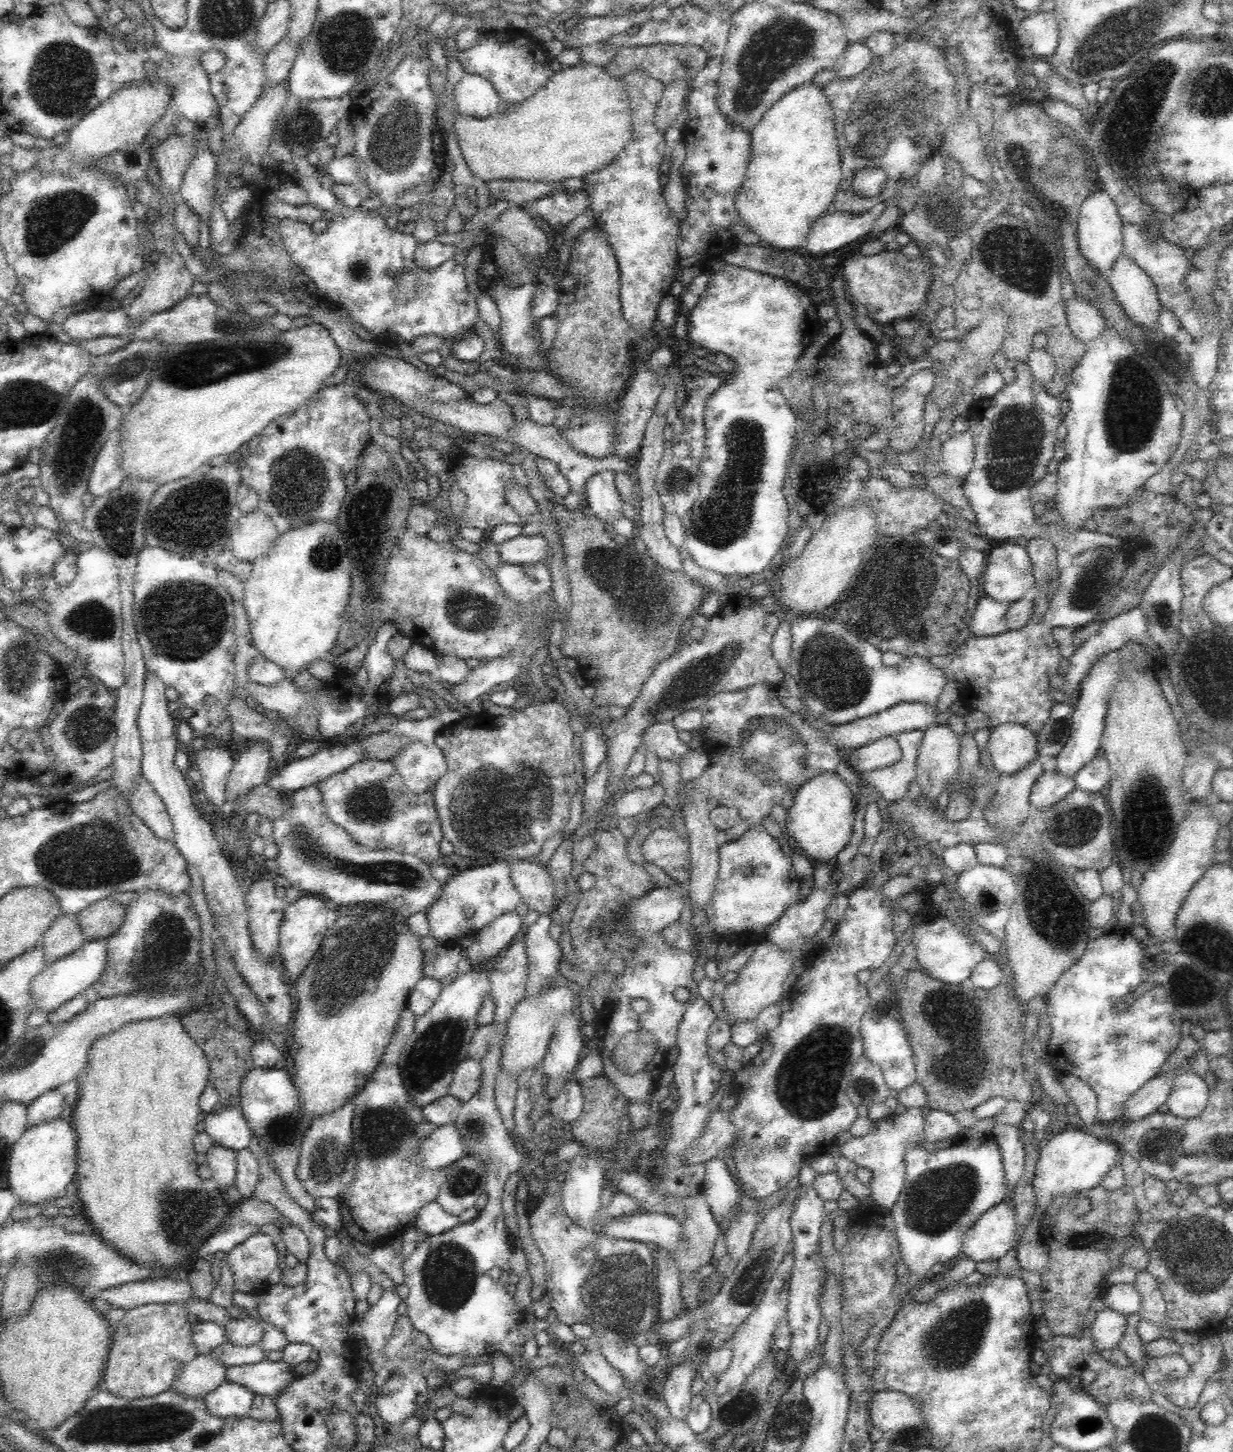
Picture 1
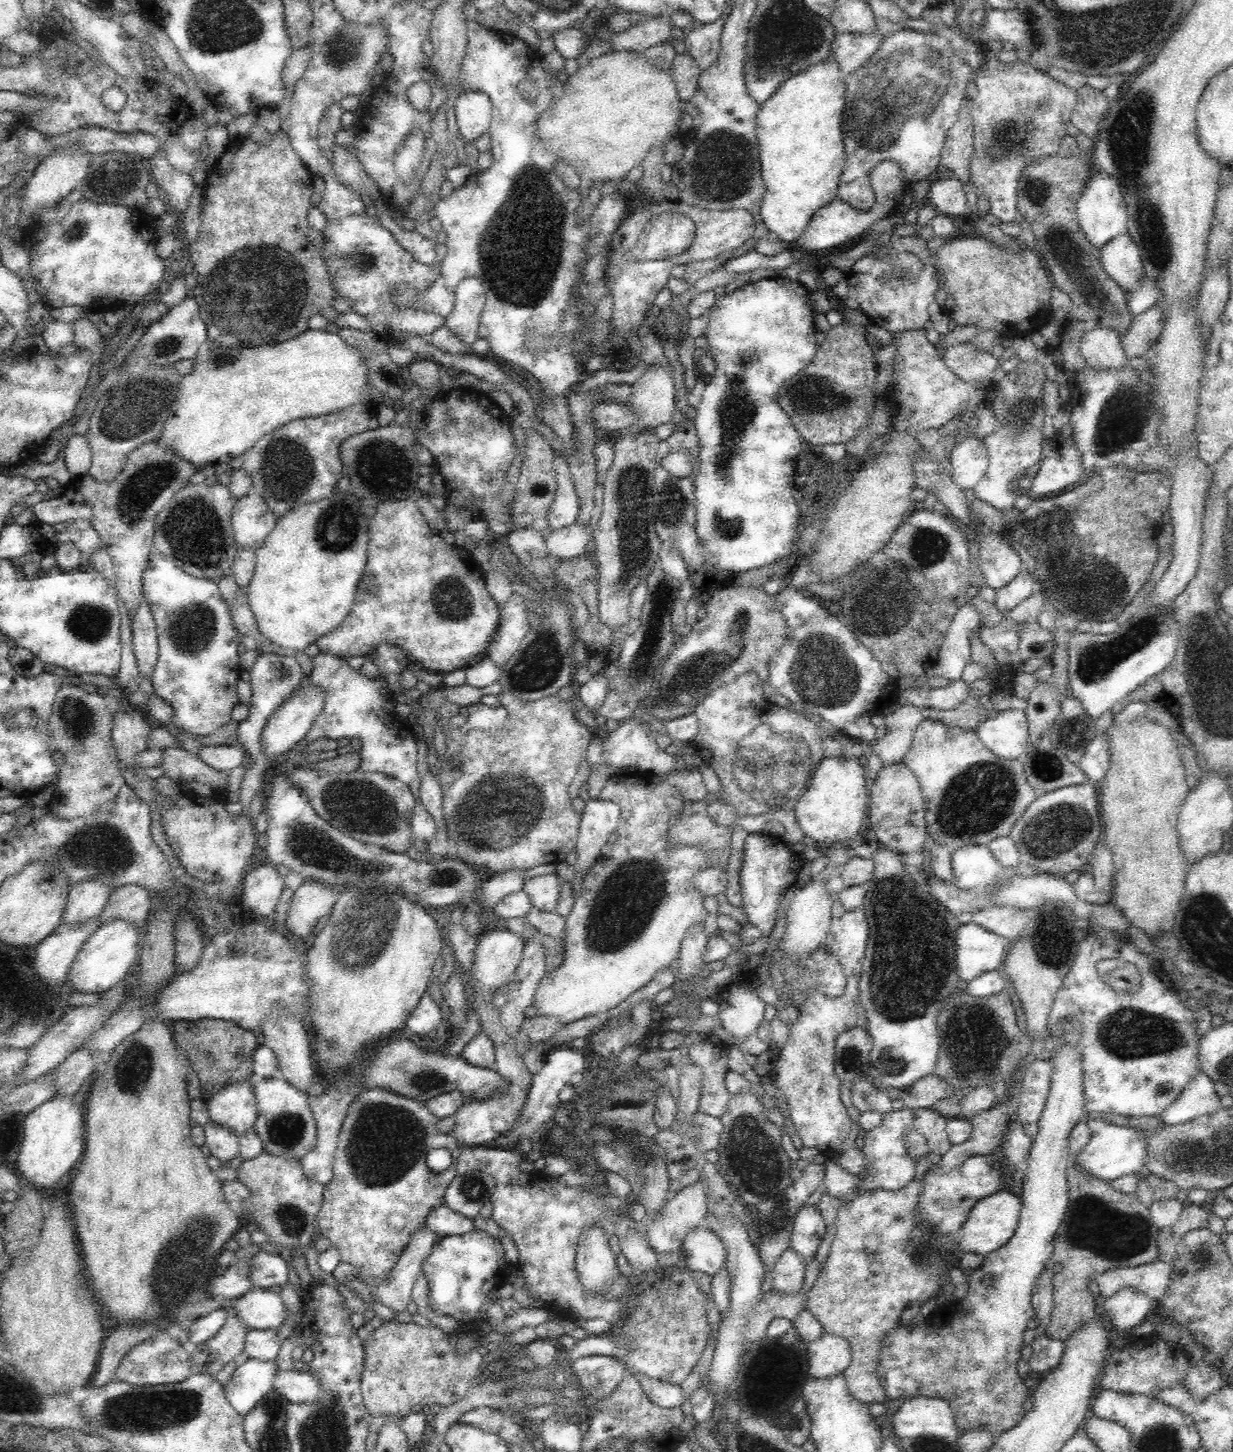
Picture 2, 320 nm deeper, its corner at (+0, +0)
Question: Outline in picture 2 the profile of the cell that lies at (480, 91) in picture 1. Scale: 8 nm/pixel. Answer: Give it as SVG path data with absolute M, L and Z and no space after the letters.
M462 90L455 100L456 121L464 144L473 143L486 133L492 122L493 111L489 96L479 90Z

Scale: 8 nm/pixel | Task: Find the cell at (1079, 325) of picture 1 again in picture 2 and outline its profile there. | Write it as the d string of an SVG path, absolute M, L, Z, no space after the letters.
M1097 326L1085 331L1080 339L1079 351L1084 356L1087 366L1098 368L1116 368L1128 363L1121 338L1114 330Z

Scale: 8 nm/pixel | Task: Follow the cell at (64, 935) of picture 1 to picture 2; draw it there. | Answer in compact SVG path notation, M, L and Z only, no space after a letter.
M101 880L71 884L61 922L87 925L92 920L98 919L112 891L112 886Z

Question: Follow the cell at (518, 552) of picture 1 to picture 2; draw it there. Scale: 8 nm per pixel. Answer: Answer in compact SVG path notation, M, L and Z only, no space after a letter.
M576 522L558 528L547 530L545 535L546 551L552 561L560 559L574 559L586 552L586 546L592 539L590 526L580 525Z

